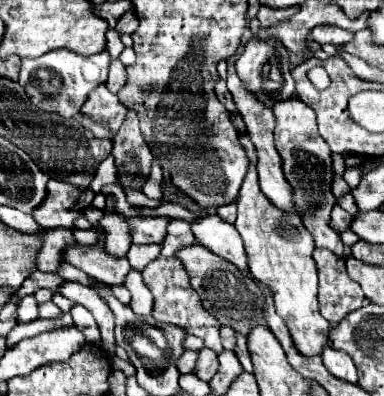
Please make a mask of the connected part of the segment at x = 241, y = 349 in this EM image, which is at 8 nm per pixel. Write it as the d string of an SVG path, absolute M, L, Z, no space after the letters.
M235 333L237 337L237 345L235 345L235 355L239 359L239 363L243 365L245 371L253 371L253 365L251 365L251 357L249 357L249 351L247 351L247 341L241 333Z

